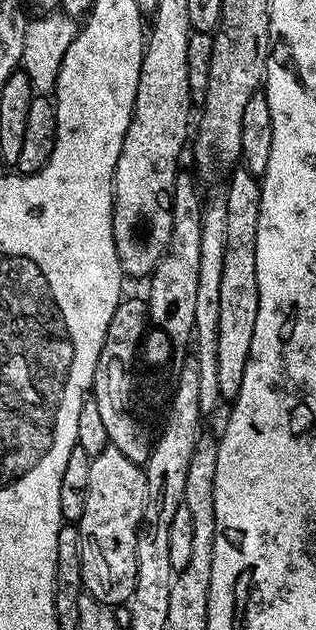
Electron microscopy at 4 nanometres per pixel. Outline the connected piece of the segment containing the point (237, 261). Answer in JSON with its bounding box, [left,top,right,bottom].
[216,165,260,401]

